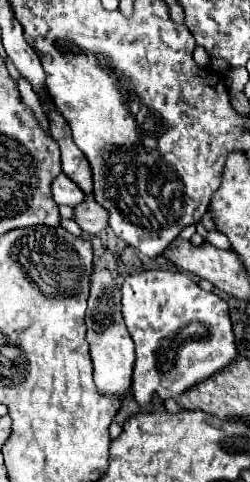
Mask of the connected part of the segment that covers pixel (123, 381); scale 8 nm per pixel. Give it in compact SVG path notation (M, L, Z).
M107 268L93 270L91 274L91 294L89 294L89 306L87 306L87 342L91 350L93 360L93 376L95 384L101 392L119 394L119 398L125 398L125 394L131 390L131 372L135 362L135 348L133 340L125 328L123 316L121 316L121 292L117 282L113 280L111 272Z

